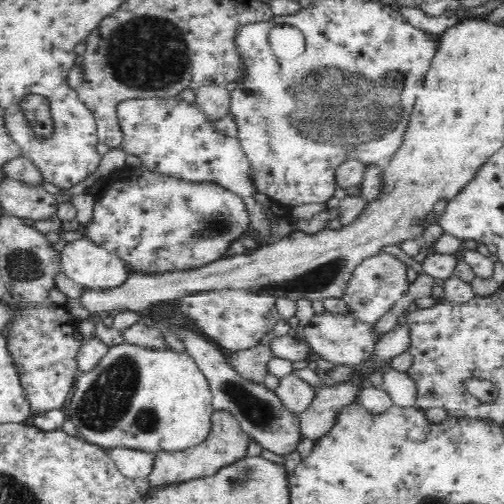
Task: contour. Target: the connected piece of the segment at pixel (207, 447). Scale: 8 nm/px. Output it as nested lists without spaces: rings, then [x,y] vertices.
[[[213,409],[211,425],[203,441],[180,450],[161,450],[155,453],[151,473],[147,476],[148,482],[169,483],[188,480],[190,477],[211,475],[219,468],[234,464],[246,457],[249,444],[248,437],[240,430],[238,421],[228,411]]]

